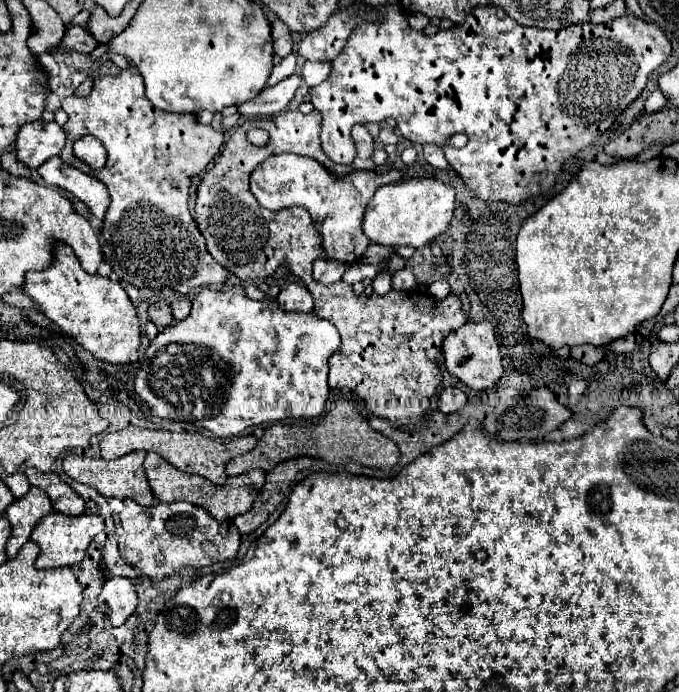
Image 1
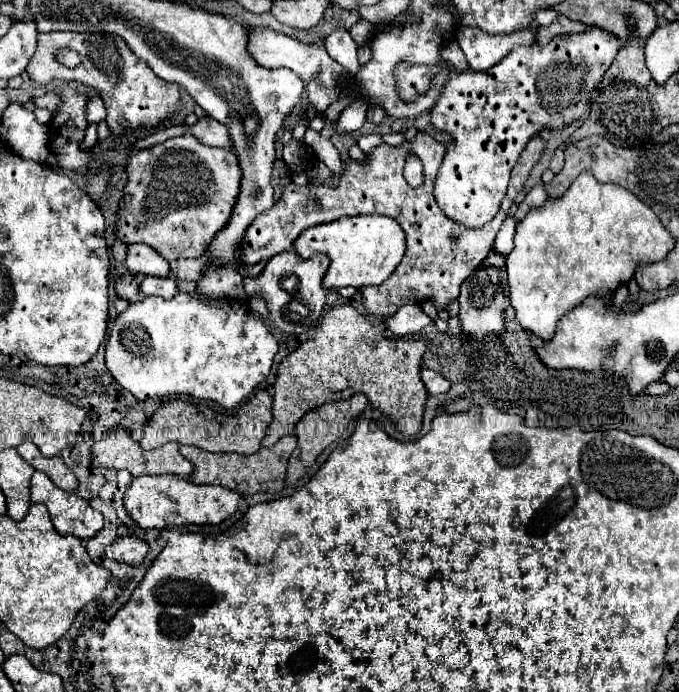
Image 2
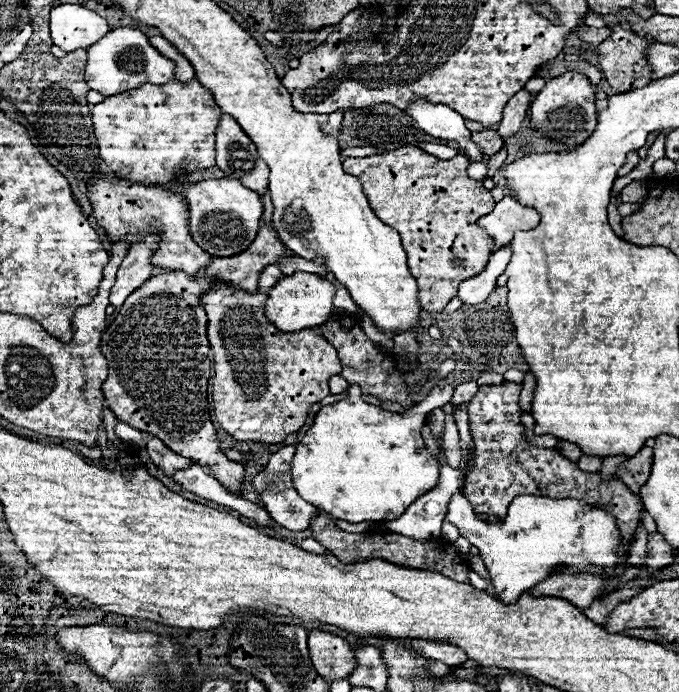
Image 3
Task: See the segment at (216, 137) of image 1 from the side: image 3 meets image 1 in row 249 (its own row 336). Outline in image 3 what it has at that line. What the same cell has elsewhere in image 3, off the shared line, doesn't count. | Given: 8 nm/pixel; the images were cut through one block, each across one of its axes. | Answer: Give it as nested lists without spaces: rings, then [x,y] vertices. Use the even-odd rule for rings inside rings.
[[[264,224],[258,230],[256,240],[244,252],[224,260],[214,258],[200,276],[190,278],[184,276],[184,272],[152,276],[154,268],[148,264],[148,256],[152,254],[152,244],[156,244],[156,240],[158,236],[144,234],[144,242],[138,242],[128,250],[116,274],[110,304],[114,308],[124,306],[114,322],[102,332],[102,354],[108,360],[108,378],[102,384],[102,392],[118,420],[164,440],[168,448],[180,452],[184,458],[208,466],[226,490],[238,494],[242,484],[242,464],[230,462],[220,452],[208,412],[206,388],[212,370],[212,350],[206,338],[208,318],[200,306],[200,292],[208,288],[214,278],[254,292],[258,288],[260,272],[268,264],[278,264],[278,260],[290,252],[278,240],[274,226]]]

